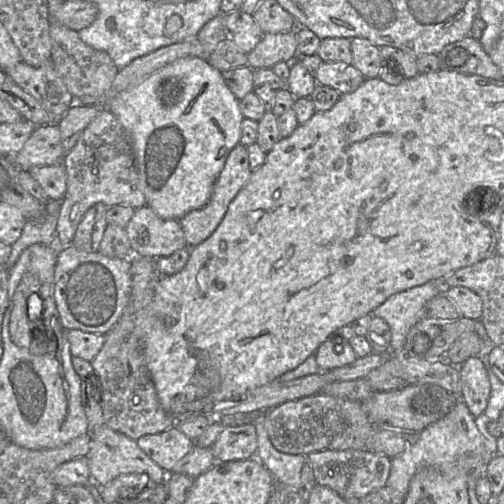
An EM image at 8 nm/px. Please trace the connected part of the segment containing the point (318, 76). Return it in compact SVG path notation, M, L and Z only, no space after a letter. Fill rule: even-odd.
M322 61L314 77L317 84L330 86L341 94L354 91L364 81L364 76L352 63L337 61Z

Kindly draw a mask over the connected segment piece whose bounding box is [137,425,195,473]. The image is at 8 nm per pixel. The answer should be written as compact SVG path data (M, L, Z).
M173 425L160 433L140 437L137 444L147 456L169 473L175 471L195 442Z

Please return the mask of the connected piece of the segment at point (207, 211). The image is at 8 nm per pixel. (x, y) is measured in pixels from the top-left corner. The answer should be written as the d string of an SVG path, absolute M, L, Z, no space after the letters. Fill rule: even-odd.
M239 143L227 156L224 167L215 181L208 203L200 209L188 212L179 220L187 246L194 247L198 245L215 231L225 216L229 204L248 181L251 172L247 147Z

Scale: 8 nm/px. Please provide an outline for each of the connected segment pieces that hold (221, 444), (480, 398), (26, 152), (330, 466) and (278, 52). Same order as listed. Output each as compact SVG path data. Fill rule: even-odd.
M244 423L224 427L211 446L211 451L216 461L226 462L256 456L257 446L254 423Z
M481 355L469 357L459 366L459 374L460 398L475 418L482 419L491 389L483 357Z
M57 124L37 126L22 150L14 156L21 170L62 163L65 155Z
M321 450L306 455L317 484L327 486L345 499L359 498L384 487L387 483L391 458L385 454L365 450Z
M295 31L263 34L256 47L247 54L247 66L254 69L272 68L276 63L292 62L297 55Z

